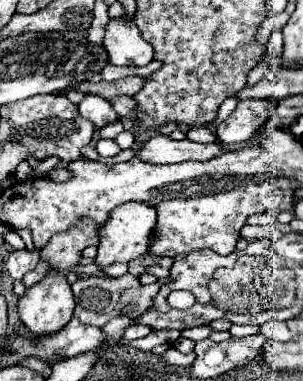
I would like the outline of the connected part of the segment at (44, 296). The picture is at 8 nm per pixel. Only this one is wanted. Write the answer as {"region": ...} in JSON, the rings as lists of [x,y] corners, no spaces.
{"region":[[[49,271],[37,285],[29,287],[27,293],[19,299],[19,319],[31,333],[45,337],[59,333],[69,323],[69,319],[73,317],[73,307],[75,307],[75,297],[71,293],[65,275],[57,271]]]}

